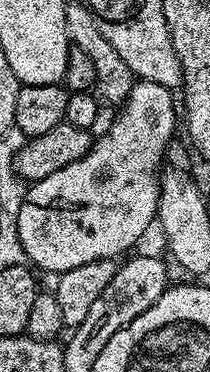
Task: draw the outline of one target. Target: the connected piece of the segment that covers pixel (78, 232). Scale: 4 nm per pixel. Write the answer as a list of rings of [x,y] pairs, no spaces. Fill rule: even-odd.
[[[136,80],[132,83],[132,91],[128,93],[122,105],[119,107],[120,115],[113,120],[108,126],[108,131],[104,135],[97,137],[92,143],[92,149],[88,151],[86,156],[82,156],[78,160],[74,160],[74,164],[66,164],[66,168],[58,168],[58,172],[54,172],[54,176],[46,176],[46,180],[31,183],[27,187],[24,195],[24,203],[18,212],[18,236],[22,240],[22,248],[24,249],[25,259],[37,271],[49,270],[52,276],[64,274],[70,268],[78,268],[82,264],[90,264],[94,260],[102,260],[110,258],[119,259],[121,256],[127,255],[132,245],[143,236],[148,230],[148,225],[155,223],[158,218],[160,208],[160,183],[162,181],[162,169],[166,162],[166,151],[173,141],[172,133],[176,130],[176,114],[178,118],[178,102],[172,99],[173,91],[162,84],[154,84],[143,80]]]

